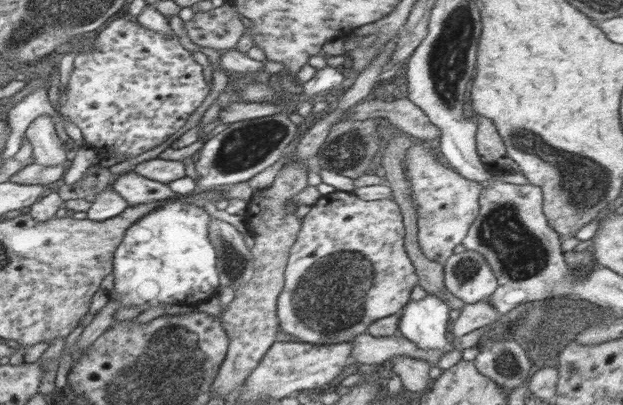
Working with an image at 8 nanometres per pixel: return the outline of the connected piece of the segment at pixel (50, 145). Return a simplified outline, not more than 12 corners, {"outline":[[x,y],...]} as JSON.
{"outline":[[43,114],[26,129],[35,162],[64,164],[66,151],[54,129],[56,116]]}

